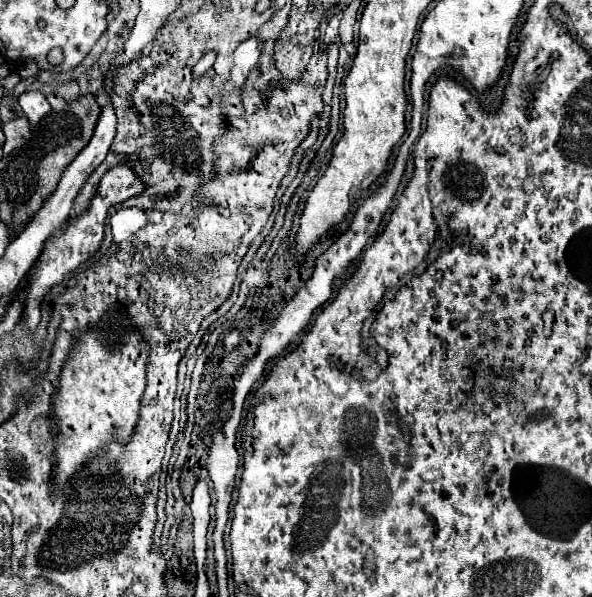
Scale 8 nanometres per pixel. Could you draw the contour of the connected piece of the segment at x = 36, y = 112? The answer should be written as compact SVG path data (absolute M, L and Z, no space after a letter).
M29 91L29 93L23 93L19 97L19 105L21 109L25 111L27 119L31 125L39 123L43 117L47 117L51 113L51 105L49 101L39 93L39 91Z

